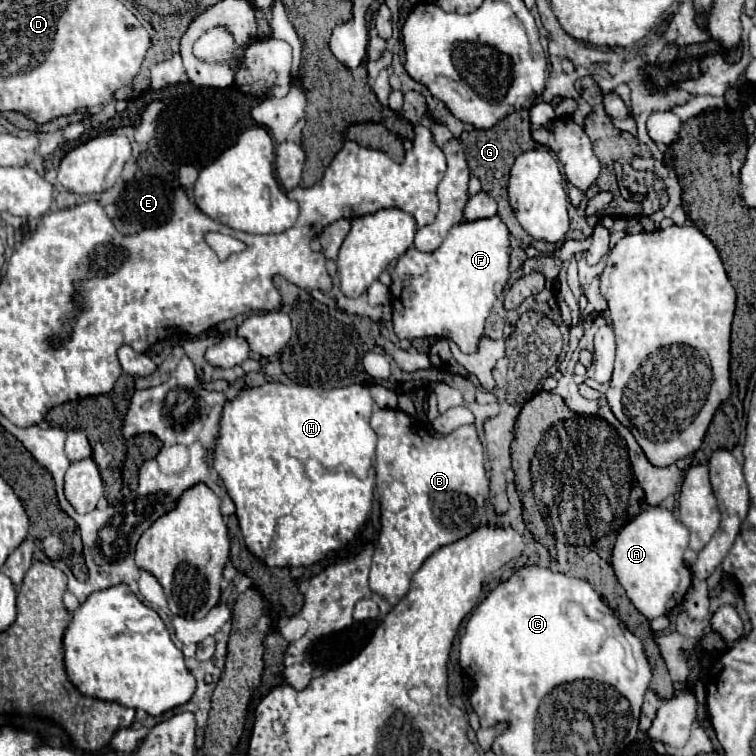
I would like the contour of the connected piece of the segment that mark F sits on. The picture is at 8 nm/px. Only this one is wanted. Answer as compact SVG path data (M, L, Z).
M498 216L488 220L458 222L450 228L438 250L408 250L398 260L398 266L394 266L390 274L390 294L394 300L394 282L398 282L398 302L402 304L402 314L410 314L412 324L416 324L410 328L410 334L418 334L420 338L446 338L456 342L464 354L474 354L484 336L484 322L508 282L508 264L508 228Z

